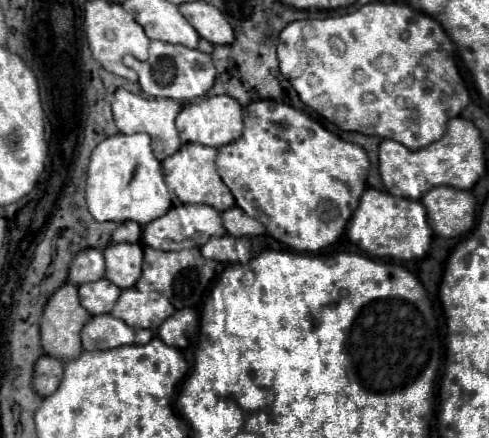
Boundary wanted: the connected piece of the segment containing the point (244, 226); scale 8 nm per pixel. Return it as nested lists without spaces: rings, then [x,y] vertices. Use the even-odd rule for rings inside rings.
[[[239,206],[221,212],[221,218],[223,218],[223,226],[231,236],[259,236],[265,232],[261,222],[247,216]]]

